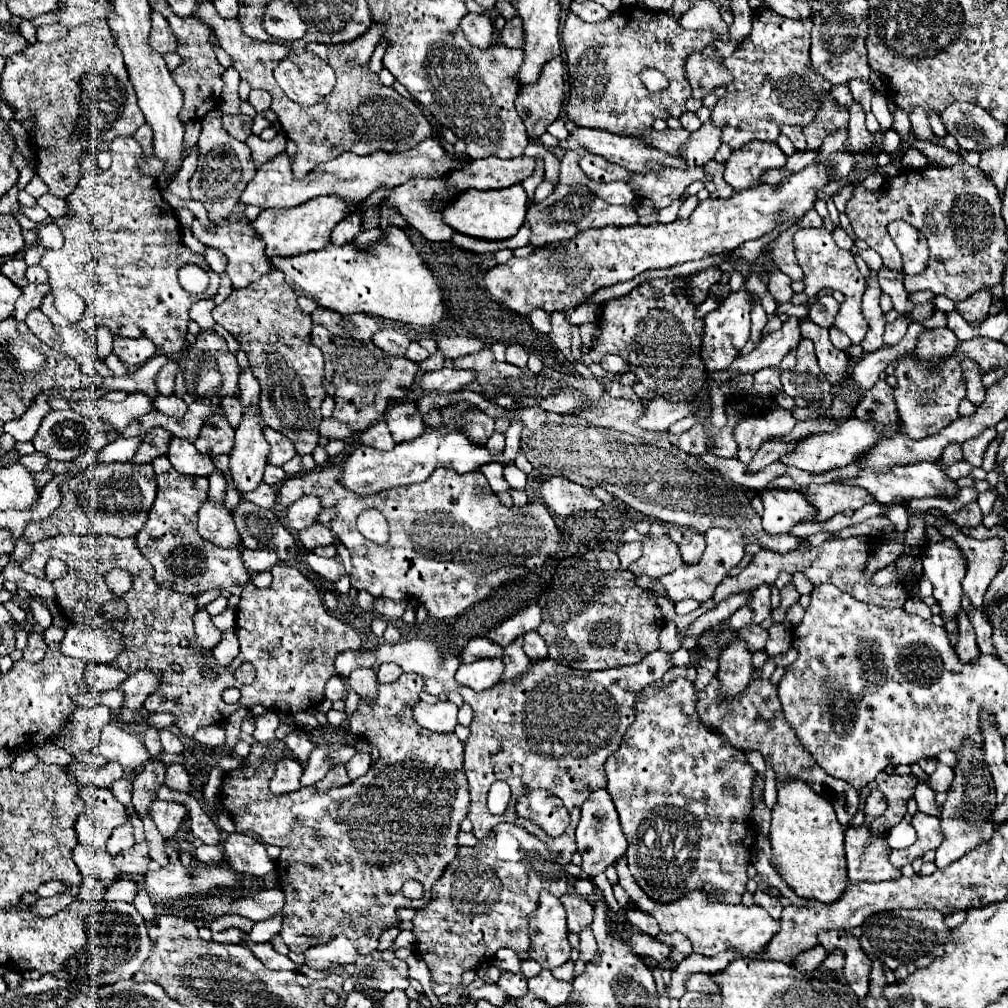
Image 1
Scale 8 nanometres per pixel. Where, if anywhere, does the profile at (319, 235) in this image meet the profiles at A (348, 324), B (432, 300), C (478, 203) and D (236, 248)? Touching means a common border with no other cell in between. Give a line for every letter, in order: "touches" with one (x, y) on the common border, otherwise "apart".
A: apart
B: touches (299, 254)
C: apart
D: touches (260, 239)

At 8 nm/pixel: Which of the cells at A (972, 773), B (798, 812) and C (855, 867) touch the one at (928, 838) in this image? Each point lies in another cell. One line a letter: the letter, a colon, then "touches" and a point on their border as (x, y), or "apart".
A: touches (941, 832)
B: apart
C: touches (890, 861)

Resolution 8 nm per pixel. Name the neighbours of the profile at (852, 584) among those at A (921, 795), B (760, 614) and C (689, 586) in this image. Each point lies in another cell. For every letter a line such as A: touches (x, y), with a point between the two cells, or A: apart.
A: apart
B: touches (763, 582)
C: touches (717, 585)

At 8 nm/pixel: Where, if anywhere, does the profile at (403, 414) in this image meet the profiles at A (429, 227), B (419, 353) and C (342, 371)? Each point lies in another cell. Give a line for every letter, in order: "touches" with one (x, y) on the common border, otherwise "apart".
A: apart
B: apart
C: touches (390, 406)

